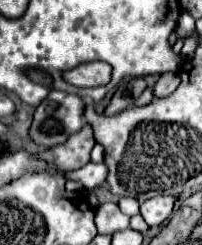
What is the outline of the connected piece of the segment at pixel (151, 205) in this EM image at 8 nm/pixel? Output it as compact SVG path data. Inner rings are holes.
M155 196L141 202L141 216L149 224L149 228L161 226L171 216L171 212L173 212L171 196Z

